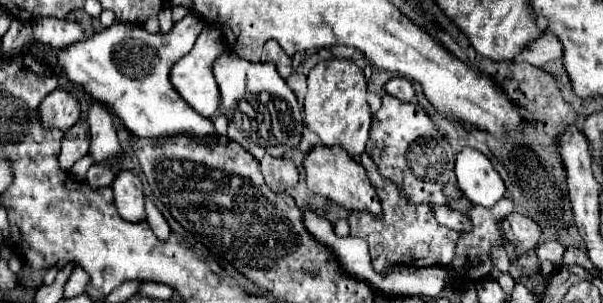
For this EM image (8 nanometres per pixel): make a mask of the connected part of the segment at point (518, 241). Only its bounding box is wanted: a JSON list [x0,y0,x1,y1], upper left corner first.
[501,213,541,251]

